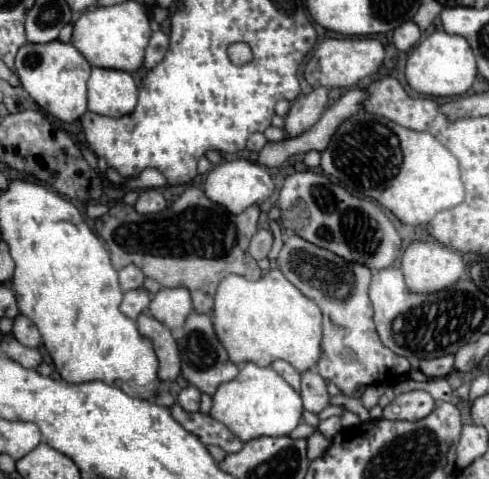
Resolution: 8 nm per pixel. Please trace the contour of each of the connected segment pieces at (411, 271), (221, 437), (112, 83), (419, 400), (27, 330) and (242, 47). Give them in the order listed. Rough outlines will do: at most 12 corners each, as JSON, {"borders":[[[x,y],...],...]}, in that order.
{"borders":[[[440,242],[402,256],[408,290],[434,294],[458,282],[464,262]],[[168,410],[204,444],[238,452],[244,446],[222,422],[200,412]],[[92,68],[88,110],[120,118],[136,106],[128,72]],[[422,390],[396,396],[386,408],[386,420],[416,422],[436,408]],[[26,316],[14,320],[12,334],[24,346],[36,348],[40,332]],[[242,42],[228,48],[234,64],[252,60],[250,48]]]}

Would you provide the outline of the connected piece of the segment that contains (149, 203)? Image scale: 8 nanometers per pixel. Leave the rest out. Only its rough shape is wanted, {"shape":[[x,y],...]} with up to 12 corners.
{"shape":[[144,190],[136,212],[156,214],[166,208],[160,190]]}

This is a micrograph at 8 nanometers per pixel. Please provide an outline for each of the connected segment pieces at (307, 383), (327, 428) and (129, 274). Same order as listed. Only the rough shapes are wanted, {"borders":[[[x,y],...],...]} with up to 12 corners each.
{"borders":[[[316,368],[302,374],[304,410],[330,406],[326,380]],[[330,416],[318,424],[324,436],[332,438],[342,428],[340,416]],[[134,264],[120,274],[122,292],[142,288],[144,274]]]}

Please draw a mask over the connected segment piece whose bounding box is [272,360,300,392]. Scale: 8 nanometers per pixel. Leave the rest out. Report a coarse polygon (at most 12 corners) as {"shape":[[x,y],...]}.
{"shape":[[276,360],[272,368],[300,392],[300,372]]}

